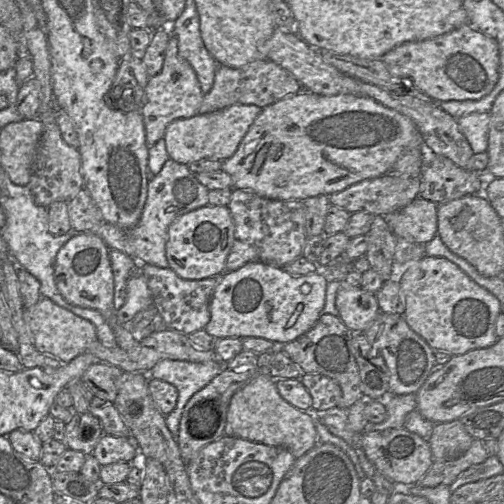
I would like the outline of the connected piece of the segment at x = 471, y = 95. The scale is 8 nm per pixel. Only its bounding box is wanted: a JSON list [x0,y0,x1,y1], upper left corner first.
[381,24,498,100]

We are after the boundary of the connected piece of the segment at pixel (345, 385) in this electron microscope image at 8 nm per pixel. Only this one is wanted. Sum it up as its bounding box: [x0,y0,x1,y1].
[280,313,362,411]

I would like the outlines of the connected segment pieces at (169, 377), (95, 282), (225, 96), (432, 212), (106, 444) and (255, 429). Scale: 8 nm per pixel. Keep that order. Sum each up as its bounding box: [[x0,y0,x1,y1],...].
[[150,359,224,439],[54,232,140,350],[198,60,302,114],[387,196,438,244],[93,434,141,466],[225,370,318,459]]

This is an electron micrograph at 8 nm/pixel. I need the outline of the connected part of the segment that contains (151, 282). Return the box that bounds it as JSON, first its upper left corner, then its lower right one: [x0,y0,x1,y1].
[140,264,222,336]

